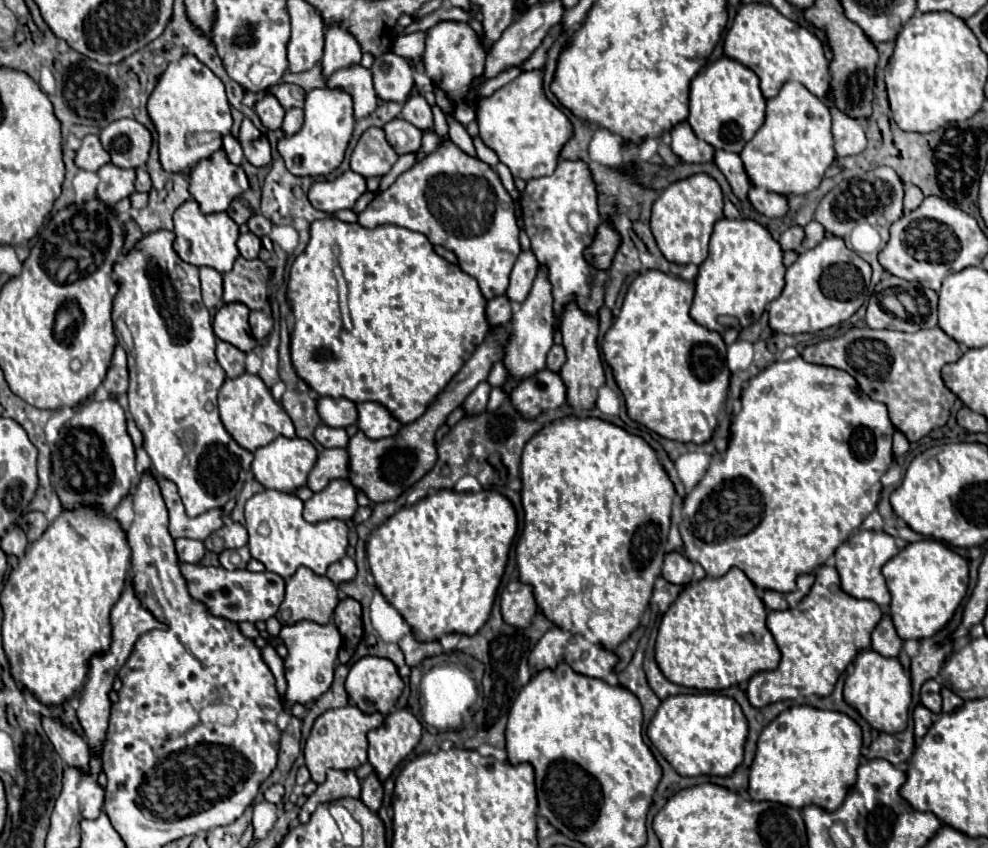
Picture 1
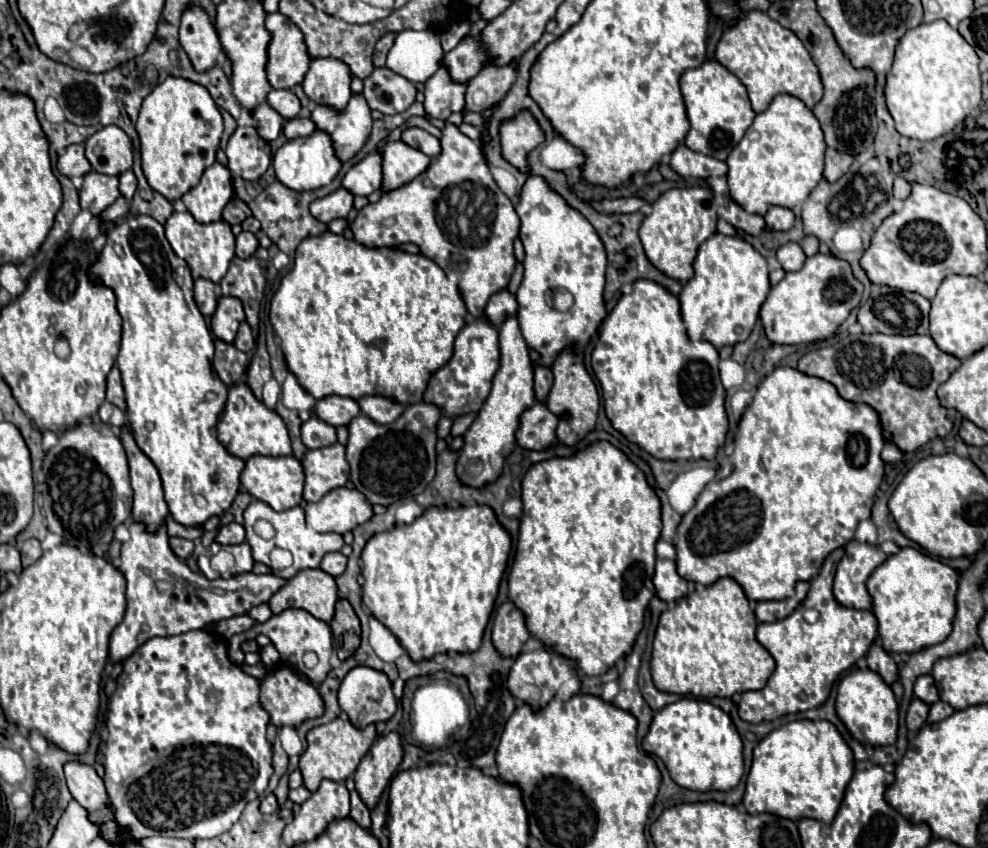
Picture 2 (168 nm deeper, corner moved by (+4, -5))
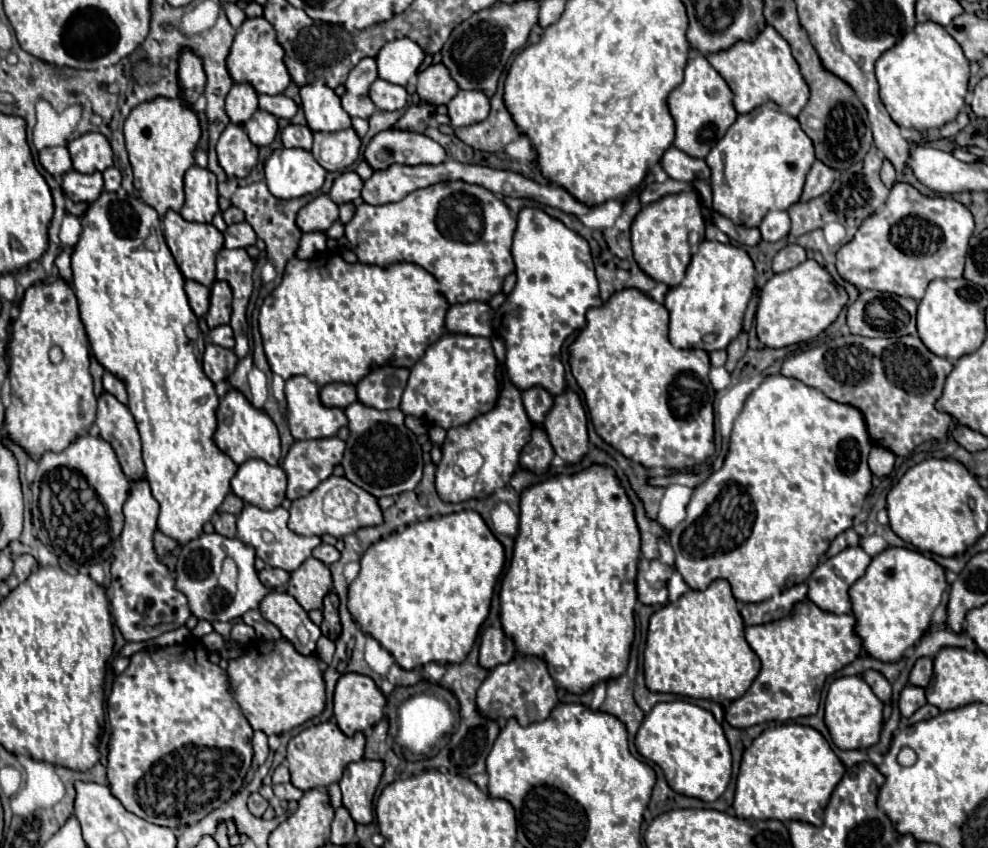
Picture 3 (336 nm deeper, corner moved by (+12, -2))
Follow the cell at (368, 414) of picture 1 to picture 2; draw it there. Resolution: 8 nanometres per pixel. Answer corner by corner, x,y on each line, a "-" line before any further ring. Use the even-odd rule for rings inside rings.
364,396
358,400
358,404
360,410
376,424
392,424
404,412
402,404
398,402
390,404
388,398
380,398
380,396

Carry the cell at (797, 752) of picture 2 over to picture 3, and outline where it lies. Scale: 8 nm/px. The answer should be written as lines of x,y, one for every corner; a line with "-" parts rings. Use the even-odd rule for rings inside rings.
788,723
764,731
742,755
736,779
734,811
742,819
806,821
822,825
830,793
844,775
844,765
830,749
828,741
812,727

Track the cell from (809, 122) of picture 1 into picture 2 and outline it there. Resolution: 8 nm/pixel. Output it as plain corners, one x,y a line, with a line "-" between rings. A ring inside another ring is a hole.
778,94
764,112
756,114
752,126
726,160
730,196
746,212
754,214
764,214
768,206
800,206
822,178
824,150
824,132
814,112
796,96

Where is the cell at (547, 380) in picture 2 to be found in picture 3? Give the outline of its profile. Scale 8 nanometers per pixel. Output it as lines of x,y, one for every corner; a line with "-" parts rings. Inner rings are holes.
540,387
522,391
522,401
524,401
524,409
534,425
542,425
542,417
546,417
546,413
550,411
550,405
554,405
554,399

